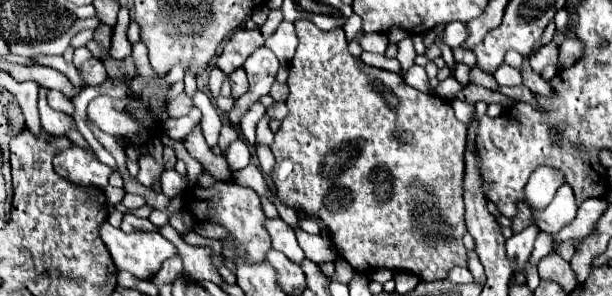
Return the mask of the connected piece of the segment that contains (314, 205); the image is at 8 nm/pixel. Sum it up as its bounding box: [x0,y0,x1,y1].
[271,20,467,280]

